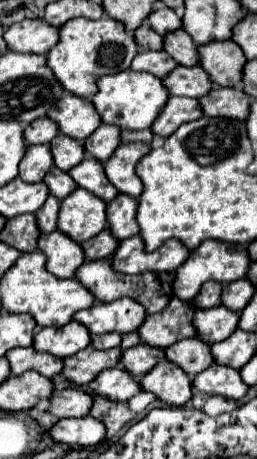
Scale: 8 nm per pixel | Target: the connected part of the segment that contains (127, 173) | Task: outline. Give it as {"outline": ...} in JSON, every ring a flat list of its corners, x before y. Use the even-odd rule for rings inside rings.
{"outline":[[144,142,122,144,114,152,114,156,104,164,106,166,106,176,118,188,118,192,134,196,134,198,138,198,142,194,144,184,142,184,142,180,138,180,136,164,150,150,152,150,150,144,144,144]]}

